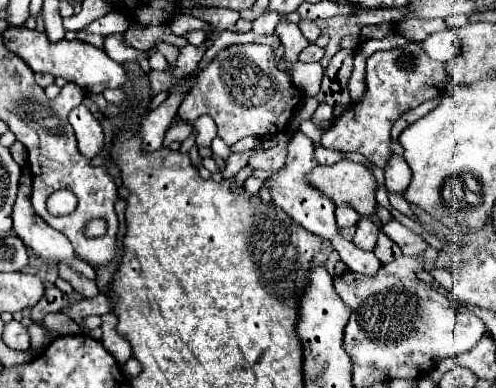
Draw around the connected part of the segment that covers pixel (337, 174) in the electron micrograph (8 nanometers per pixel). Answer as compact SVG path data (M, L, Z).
M343 159L335 165L317 165L307 173L307 183L337 207L349 205L359 215L371 215L375 211L377 181L361 163Z

